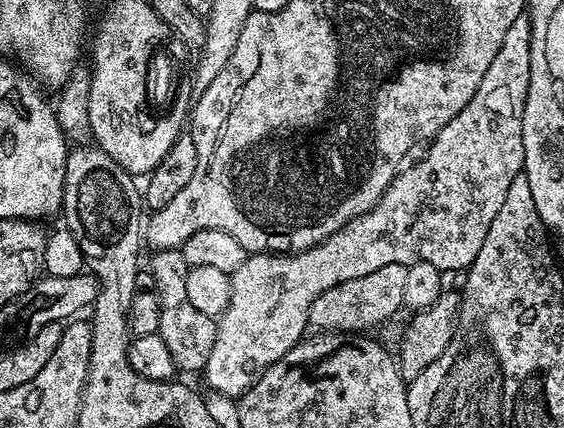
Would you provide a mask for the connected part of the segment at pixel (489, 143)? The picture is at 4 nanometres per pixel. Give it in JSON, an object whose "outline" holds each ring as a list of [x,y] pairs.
{"outline":[[[523,16],[516,20],[516,24],[512,24],[512,28],[508,28],[508,33],[504,36],[504,44],[500,44],[500,52],[496,52],[496,60],[492,60],[488,72],[484,74],[484,80],[480,84],[480,88],[476,88],[476,96],[472,96],[472,100],[468,100],[466,107],[455,118],[448,120],[448,124],[444,124],[440,133],[425,147],[425,149],[427,148],[426,155],[415,166],[408,167],[409,165],[407,165],[405,168],[399,169],[398,175],[390,181],[390,187],[382,193],[381,200],[371,210],[356,216],[348,224],[341,226],[336,233],[328,235],[324,241],[307,250],[289,254],[271,254],[269,252],[250,254],[244,260],[244,264],[240,264],[240,268],[236,268],[234,273],[230,275],[230,303],[216,322],[218,327],[216,344],[208,356],[204,371],[207,384],[216,393],[223,394],[226,398],[231,398],[231,400],[241,398],[244,391],[258,379],[260,374],[263,374],[272,363],[281,362],[283,356],[297,342],[302,341],[310,326],[310,309],[316,300],[316,296],[328,292],[328,288],[336,288],[336,284],[344,284],[344,280],[356,280],[356,276],[368,276],[368,272],[376,272],[376,268],[385,268],[387,264],[414,266],[417,262],[423,262],[424,264],[432,264],[432,268],[443,272],[449,272],[449,270],[465,272],[469,270],[476,260],[476,252],[480,252],[480,247],[484,244],[484,236],[488,236],[488,228],[492,228],[492,220],[496,220],[496,212],[500,212],[500,204],[504,204],[504,196],[508,196],[508,188],[512,184],[512,180],[516,180],[516,176],[523,173],[526,165],[524,160],[524,106],[528,96],[529,80],[530,19]]]}

